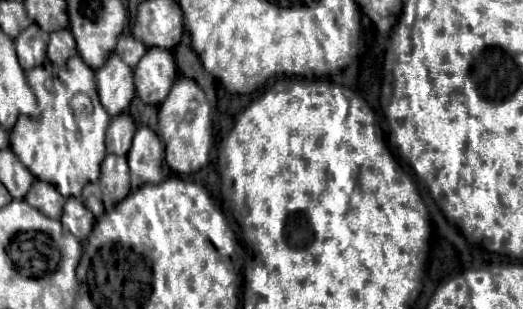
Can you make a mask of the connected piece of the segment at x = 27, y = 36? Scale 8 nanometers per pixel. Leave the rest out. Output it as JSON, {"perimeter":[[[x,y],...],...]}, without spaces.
{"perimeter":[[[30,25],[26,27],[16,39],[16,53],[18,53],[18,61],[20,65],[28,71],[36,65],[42,65],[42,61],[46,59],[46,43],[48,43],[48,33],[42,31],[38,25]]]}

